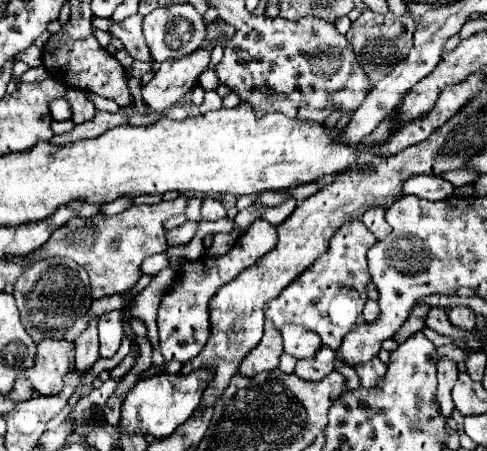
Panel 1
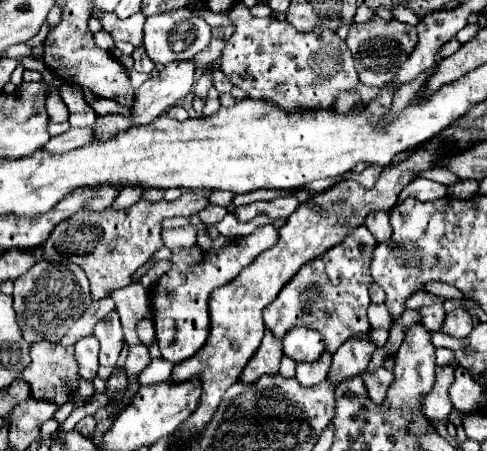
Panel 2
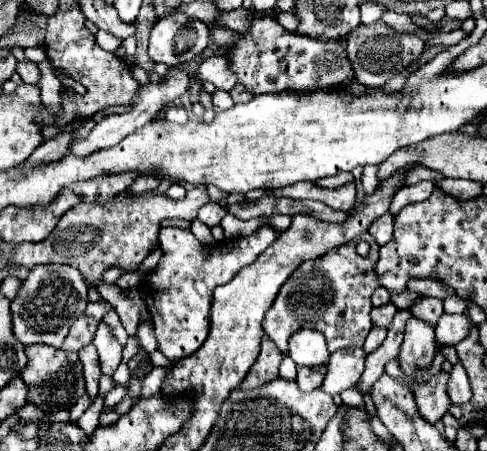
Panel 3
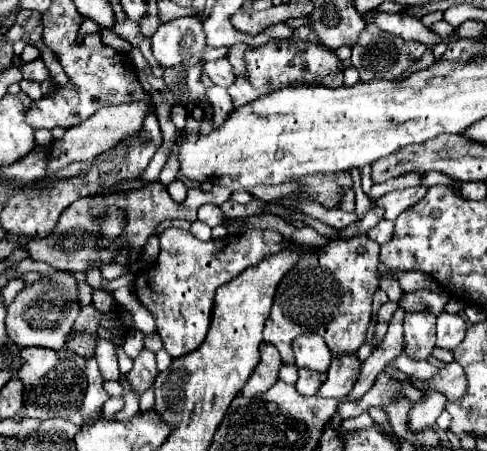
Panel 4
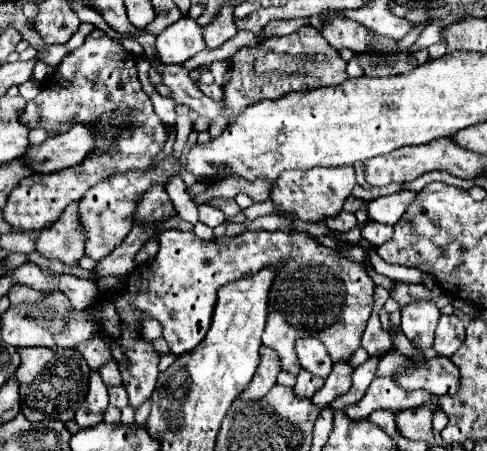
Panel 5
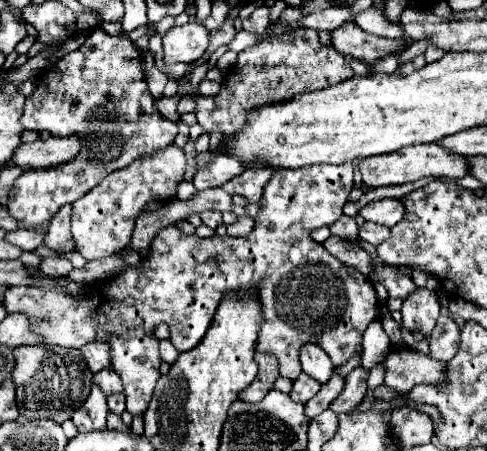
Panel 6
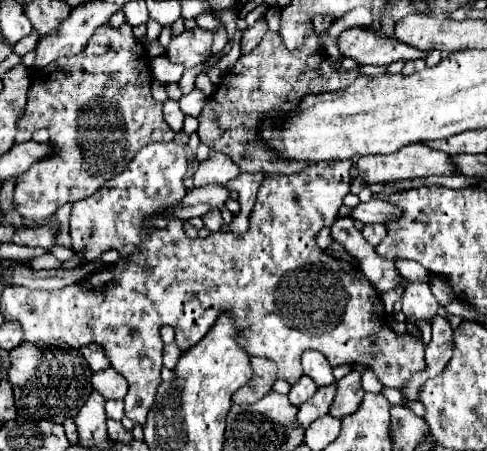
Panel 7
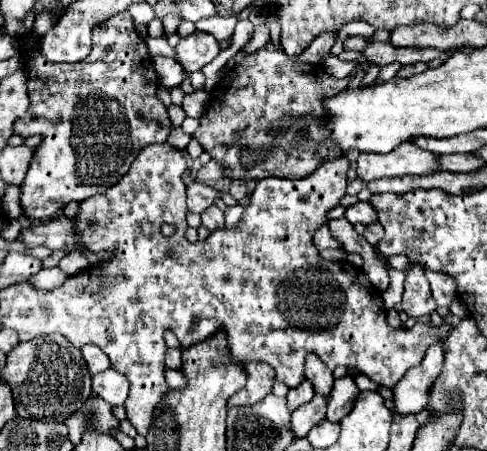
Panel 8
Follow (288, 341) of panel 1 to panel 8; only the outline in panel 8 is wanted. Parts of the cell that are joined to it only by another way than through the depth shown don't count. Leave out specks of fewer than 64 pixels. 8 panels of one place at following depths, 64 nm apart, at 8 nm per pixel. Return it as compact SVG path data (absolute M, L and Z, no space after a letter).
M308 354L306 358L306 378L312 382L316 394L324 394L324 396L330 394L334 384L332 370L322 360L318 360L316 354Z

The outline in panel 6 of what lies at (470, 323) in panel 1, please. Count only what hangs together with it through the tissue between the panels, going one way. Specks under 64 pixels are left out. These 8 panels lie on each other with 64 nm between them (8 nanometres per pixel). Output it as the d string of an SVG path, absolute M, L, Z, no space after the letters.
M440 316L430 336L430 358L448 362L458 352L460 328L450 316Z

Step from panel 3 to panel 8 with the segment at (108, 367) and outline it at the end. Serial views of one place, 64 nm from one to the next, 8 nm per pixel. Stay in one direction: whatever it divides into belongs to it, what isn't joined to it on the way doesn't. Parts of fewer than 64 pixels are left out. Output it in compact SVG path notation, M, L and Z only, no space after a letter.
M108 368L106 372L92 376L92 392L104 398L108 404L120 406L128 398L128 380L120 372Z

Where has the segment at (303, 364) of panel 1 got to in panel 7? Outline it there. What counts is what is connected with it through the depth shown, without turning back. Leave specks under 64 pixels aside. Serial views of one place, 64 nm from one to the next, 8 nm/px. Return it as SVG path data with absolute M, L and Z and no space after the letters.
M302 376L302 378L290 388L288 400L290 400L294 406L300 406L300 404L304 404L308 398L312 398L316 390L318 390L318 388L316 388L314 380L308 378L308 376Z

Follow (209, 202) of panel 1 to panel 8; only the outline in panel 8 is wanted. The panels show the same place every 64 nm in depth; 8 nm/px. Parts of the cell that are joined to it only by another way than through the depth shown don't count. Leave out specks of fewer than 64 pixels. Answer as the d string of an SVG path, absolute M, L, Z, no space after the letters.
M212 206L212 208L204 210L204 214L202 214L202 226L206 226L210 232L222 228L224 226L224 212L218 206Z

